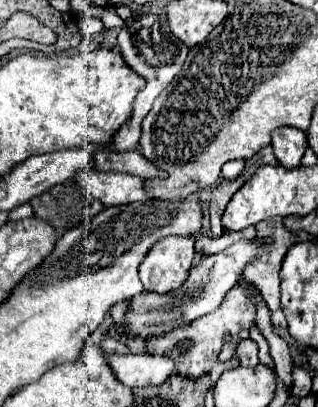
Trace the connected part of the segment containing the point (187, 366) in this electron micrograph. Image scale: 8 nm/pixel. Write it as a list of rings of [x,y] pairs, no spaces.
[[[236,284],[230,294],[226,296],[226,300],[220,304],[218,310],[186,324],[186,326],[178,326],[174,328],[172,332],[160,336],[160,338],[148,338],[146,340],[146,350],[150,354],[156,354],[156,356],[168,356],[174,360],[176,364],[176,372],[190,378],[190,380],[196,380],[200,378],[202,374],[210,372],[214,368],[214,364],[218,362],[218,354],[222,350],[222,336],[224,332],[230,332],[232,336],[236,336],[240,330],[244,328],[254,328],[256,326],[256,300],[254,296],[260,294],[256,292],[256,286],[254,284]]]

